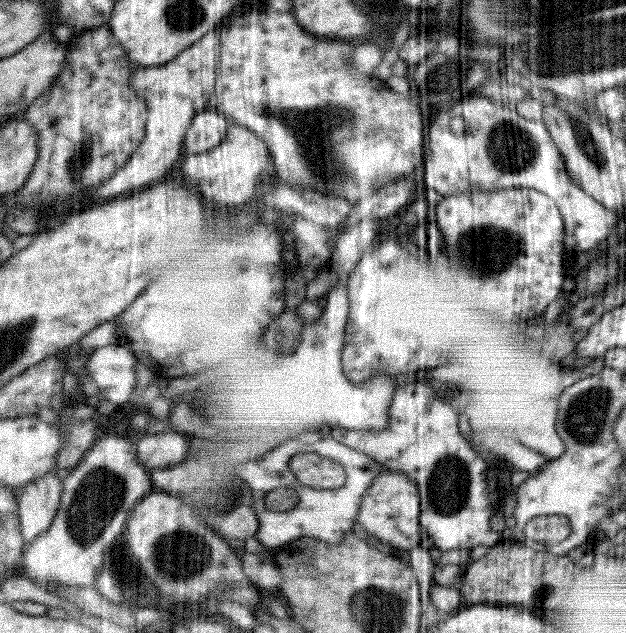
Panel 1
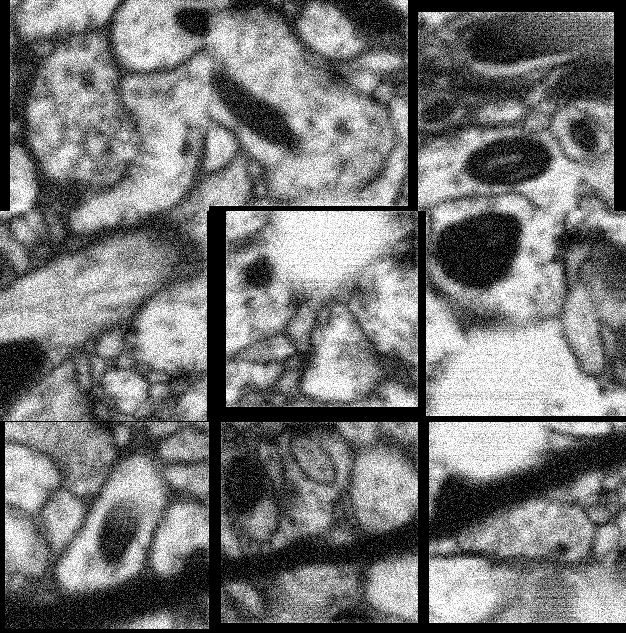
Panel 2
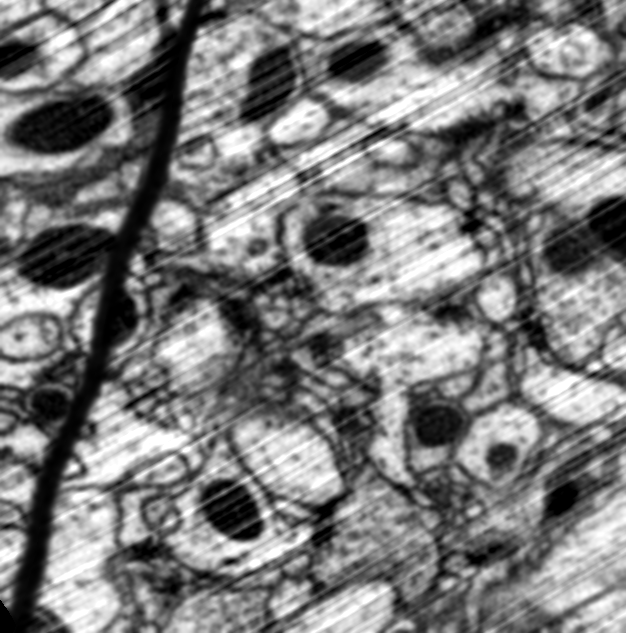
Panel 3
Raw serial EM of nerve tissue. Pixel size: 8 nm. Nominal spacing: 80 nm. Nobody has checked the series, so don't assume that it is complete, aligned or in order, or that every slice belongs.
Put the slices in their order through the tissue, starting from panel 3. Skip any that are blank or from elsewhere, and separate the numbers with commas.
3, 2, 1

